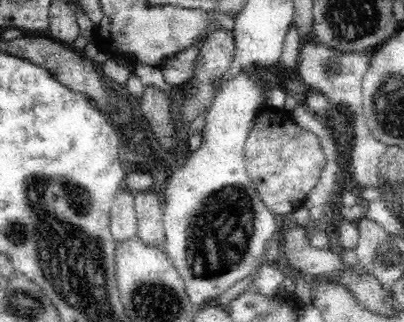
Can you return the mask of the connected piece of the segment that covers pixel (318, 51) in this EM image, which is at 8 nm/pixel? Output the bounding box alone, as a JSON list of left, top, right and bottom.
[298,39,374,113]

